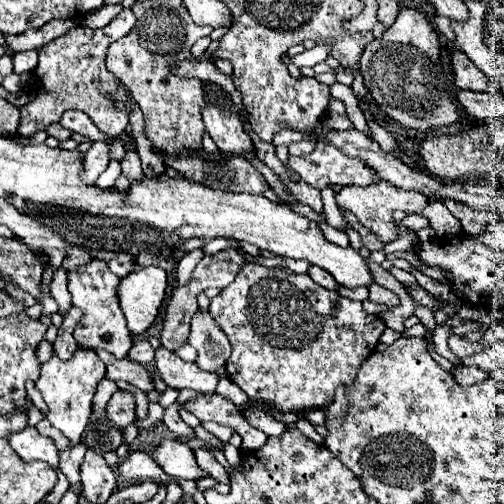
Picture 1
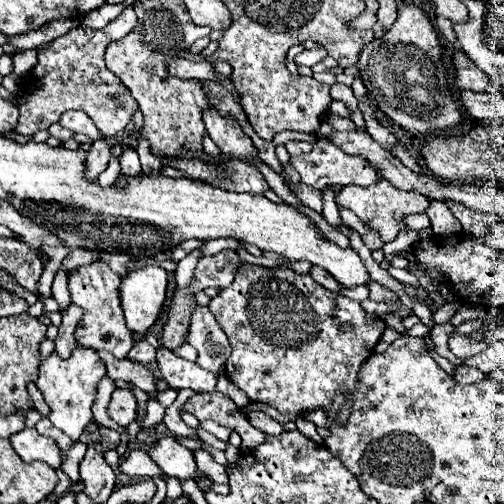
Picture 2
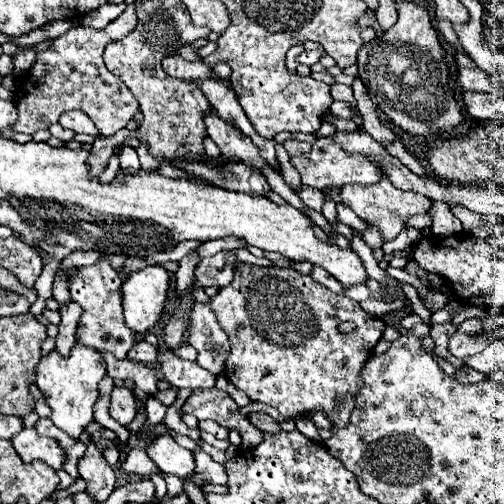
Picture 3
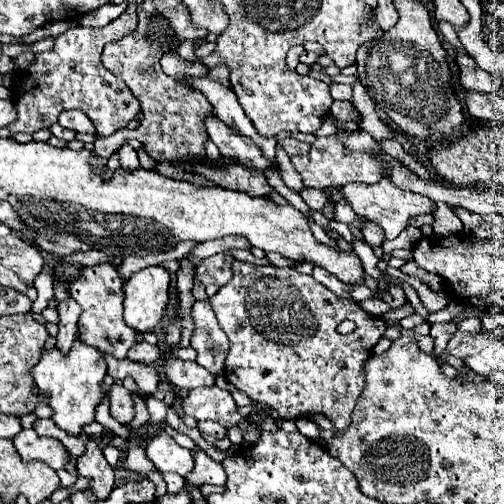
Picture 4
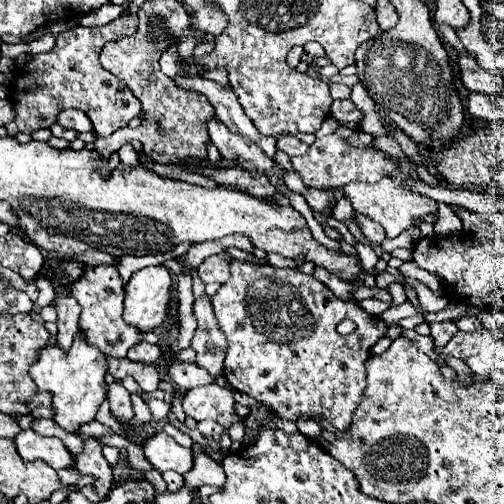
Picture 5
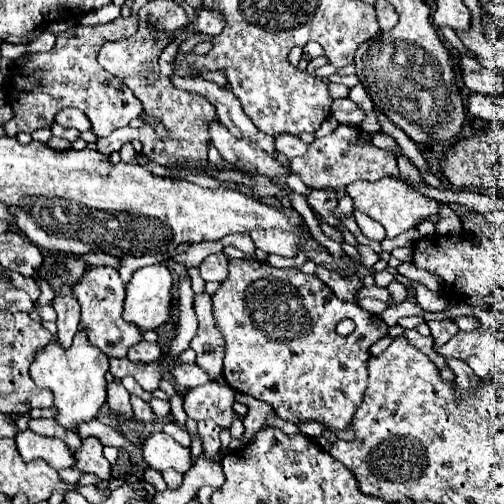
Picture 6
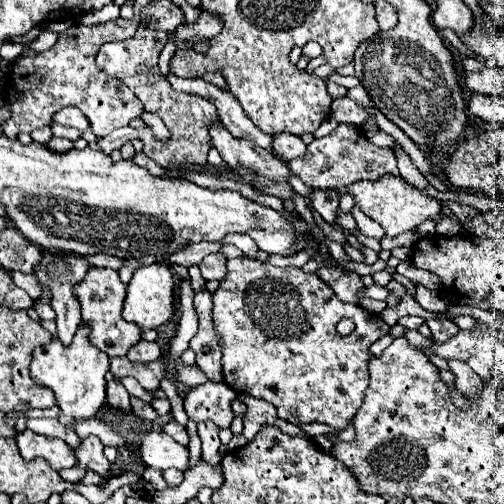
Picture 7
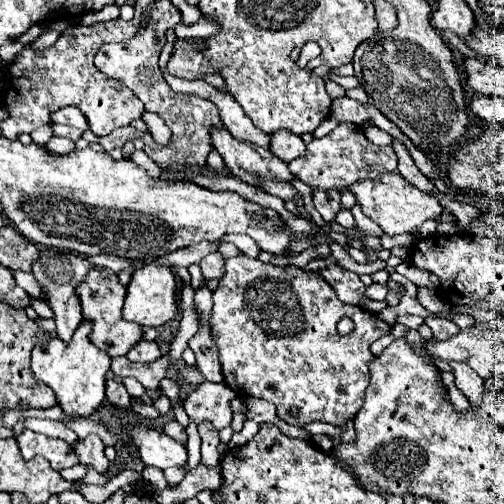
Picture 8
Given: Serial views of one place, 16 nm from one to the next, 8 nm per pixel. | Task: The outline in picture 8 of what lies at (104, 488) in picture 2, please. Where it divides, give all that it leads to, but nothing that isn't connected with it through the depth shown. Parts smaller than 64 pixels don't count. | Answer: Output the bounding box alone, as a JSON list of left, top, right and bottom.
[74,434,110,472]

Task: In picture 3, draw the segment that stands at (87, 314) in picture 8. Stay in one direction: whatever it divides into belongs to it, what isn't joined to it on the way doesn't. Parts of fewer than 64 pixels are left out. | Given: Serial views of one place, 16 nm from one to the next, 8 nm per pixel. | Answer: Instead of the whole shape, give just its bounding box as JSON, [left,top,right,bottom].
[70,262,140,358]

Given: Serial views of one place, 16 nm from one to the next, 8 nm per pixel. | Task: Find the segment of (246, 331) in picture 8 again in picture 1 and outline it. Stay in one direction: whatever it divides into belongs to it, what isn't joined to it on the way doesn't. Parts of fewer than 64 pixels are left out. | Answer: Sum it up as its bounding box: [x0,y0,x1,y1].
[210,264,386,414]

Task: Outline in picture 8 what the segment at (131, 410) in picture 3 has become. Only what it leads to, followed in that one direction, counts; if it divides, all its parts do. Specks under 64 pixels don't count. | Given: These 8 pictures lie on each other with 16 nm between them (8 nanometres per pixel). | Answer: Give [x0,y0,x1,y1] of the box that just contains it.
[106,380,130,408]

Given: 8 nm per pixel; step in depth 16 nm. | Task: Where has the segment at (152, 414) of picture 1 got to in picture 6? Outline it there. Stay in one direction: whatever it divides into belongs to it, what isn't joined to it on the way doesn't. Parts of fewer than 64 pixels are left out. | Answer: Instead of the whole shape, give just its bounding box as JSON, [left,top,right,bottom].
[148,398,171,419]

